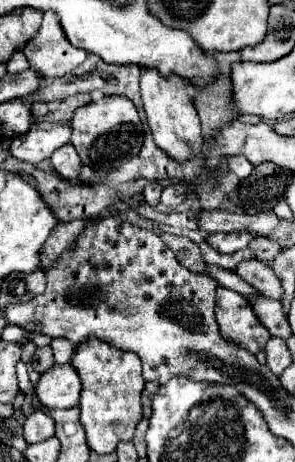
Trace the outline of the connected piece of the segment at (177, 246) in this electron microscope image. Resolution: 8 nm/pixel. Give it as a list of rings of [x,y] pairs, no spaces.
[[[161,232],[161,238],[173,250],[179,264],[183,264],[185,268],[189,268],[191,272],[197,272],[197,274],[205,272],[205,262],[201,260],[201,252],[195,242],[191,242],[189,238],[173,236],[173,234],[165,234],[165,232]]]

